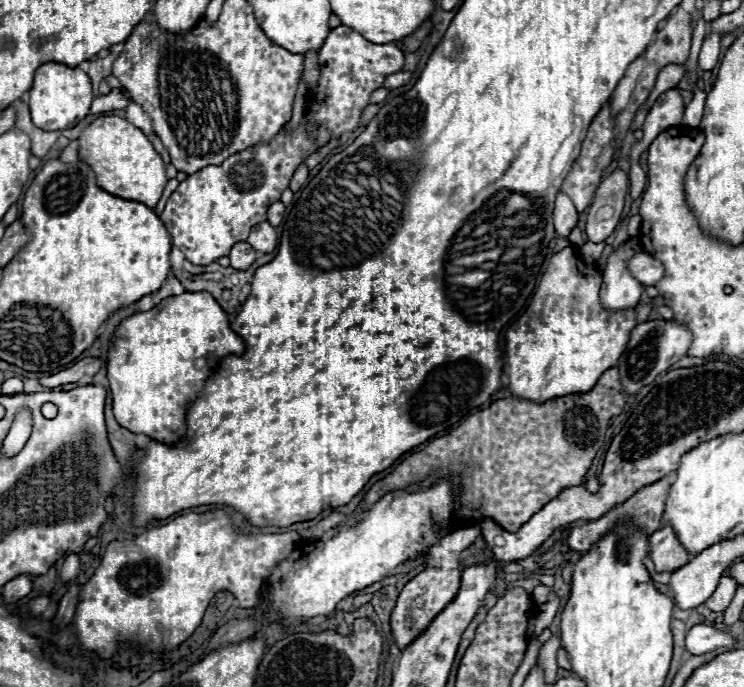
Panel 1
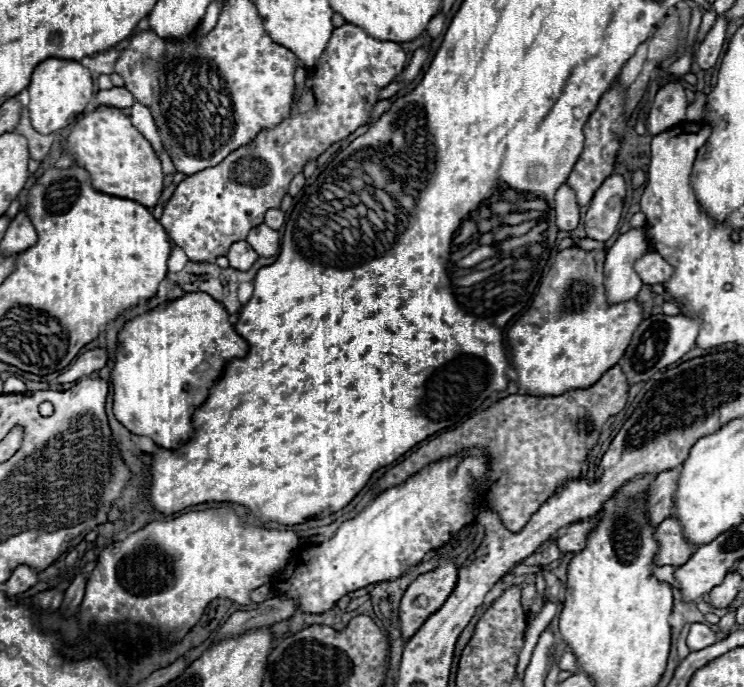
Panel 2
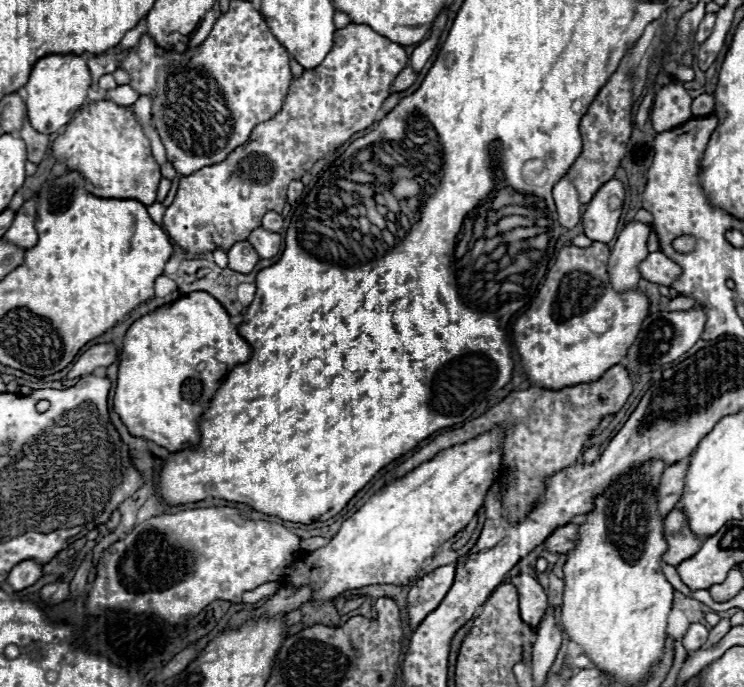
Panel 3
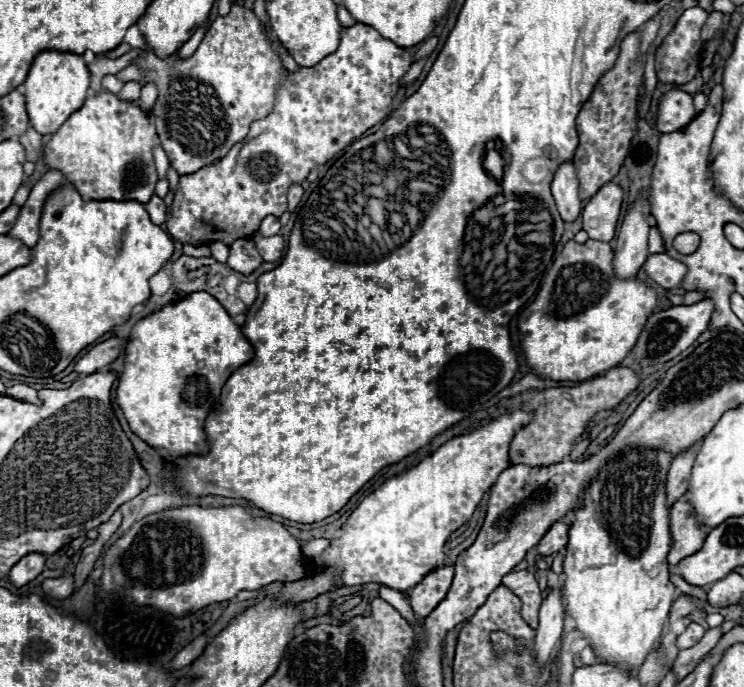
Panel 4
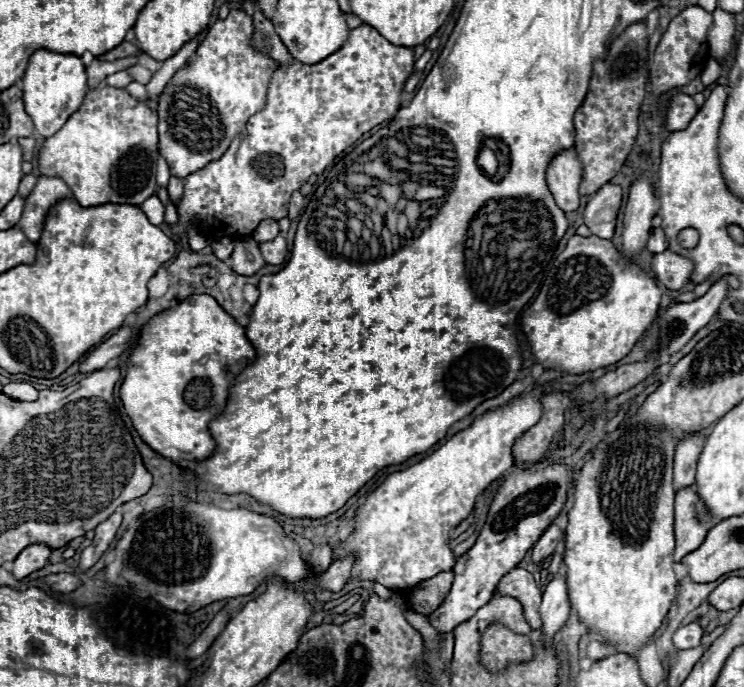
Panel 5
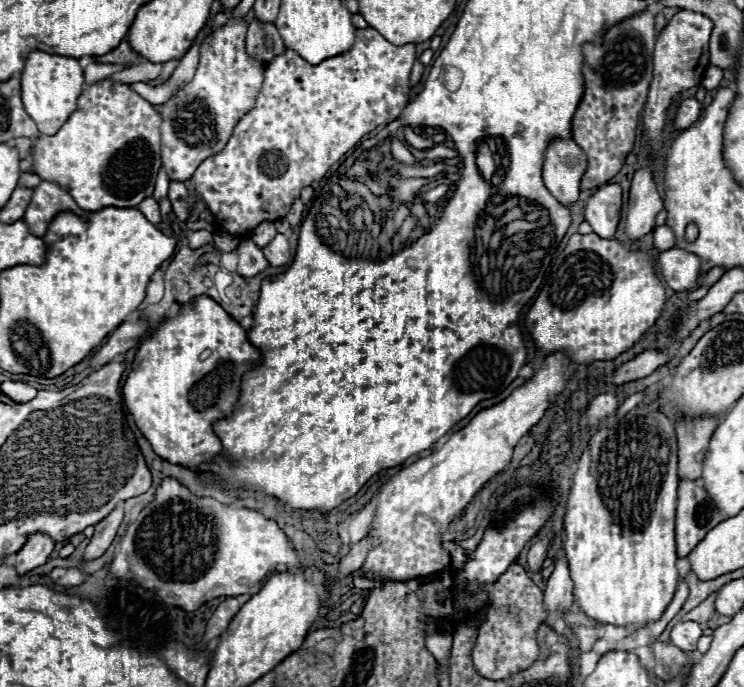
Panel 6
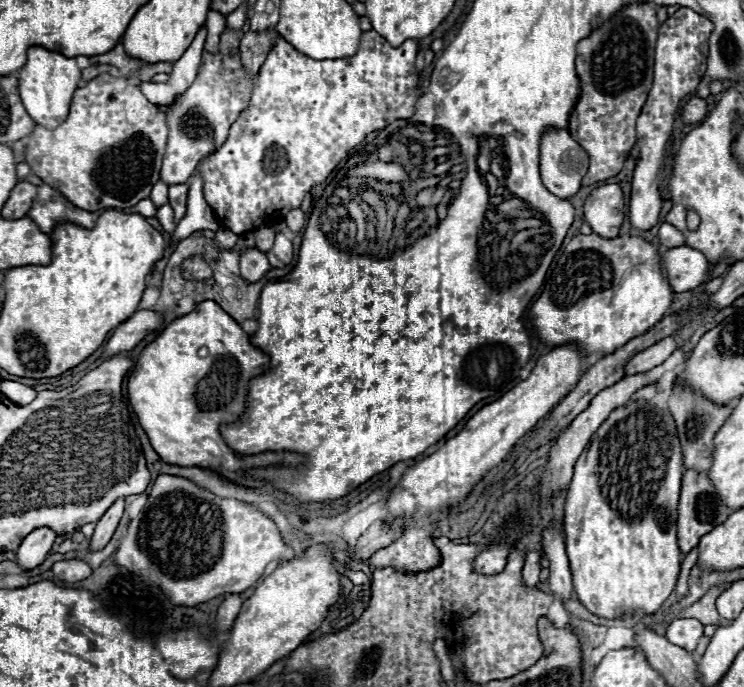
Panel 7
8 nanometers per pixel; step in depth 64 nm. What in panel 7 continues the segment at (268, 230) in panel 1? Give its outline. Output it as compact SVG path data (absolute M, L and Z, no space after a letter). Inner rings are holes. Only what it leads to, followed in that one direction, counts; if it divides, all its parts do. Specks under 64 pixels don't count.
M276 234L276 242L274 242L274 246L266 252L266 256L268 256L268 260L270 260L270 264L272 264L274 268L284 268L284 266L288 266L288 264L292 262L292 258L294 258L292 242L290 242L284 234Z

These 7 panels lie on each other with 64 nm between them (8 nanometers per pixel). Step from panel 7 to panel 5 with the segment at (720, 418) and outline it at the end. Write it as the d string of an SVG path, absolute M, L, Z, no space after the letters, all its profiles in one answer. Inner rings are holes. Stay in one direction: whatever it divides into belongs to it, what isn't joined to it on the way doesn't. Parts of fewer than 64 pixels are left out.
M702 430L698 434L686 436L678 446L676 446L676 454L674 454L674 492L688 488L694 484L694 476L696 476L696 464L698 464L698 456L704 448L706 436L710 430Z

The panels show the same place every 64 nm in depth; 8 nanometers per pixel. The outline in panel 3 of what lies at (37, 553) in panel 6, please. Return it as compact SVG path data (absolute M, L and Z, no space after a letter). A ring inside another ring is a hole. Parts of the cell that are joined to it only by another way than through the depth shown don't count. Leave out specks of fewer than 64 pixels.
M24 560L12 568L6 582L14 592L18 592L18 590L32 586L40 576L42 576L42 566L34 560Z

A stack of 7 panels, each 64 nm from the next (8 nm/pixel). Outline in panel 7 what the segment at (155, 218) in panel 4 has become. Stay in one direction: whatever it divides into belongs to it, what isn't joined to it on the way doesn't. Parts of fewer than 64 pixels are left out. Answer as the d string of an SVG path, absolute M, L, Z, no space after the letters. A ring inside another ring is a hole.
M146 198L146 200L140 200L140 204L132 206L130 210L124 210L124 212L138 212L138 214L142 214L144 218L154 218L154 216L156 216L156 206L152 204L150 198Z

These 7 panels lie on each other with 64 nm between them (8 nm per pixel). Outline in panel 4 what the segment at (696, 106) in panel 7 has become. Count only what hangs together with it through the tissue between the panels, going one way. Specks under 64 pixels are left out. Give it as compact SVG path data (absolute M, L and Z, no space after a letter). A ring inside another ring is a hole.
M672 88L662 94L658 102L656 128L660 132L676 132L684 128L696 116L692 106L692 96L684 90Z

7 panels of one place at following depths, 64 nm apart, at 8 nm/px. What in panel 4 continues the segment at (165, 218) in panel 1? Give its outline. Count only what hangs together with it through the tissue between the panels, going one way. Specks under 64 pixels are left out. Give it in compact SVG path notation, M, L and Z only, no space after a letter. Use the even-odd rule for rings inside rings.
M354 24L342 30L342 40L330 56L312 68L288 72L276 94L274 110L250 126L250 134L242 144L236 144L222 160L200 168L194 174L180 176L172 206L166 212L166 228L170 236L182 244L232 244L238 238L248 238L260 228L264 216L282 216L286 212L286 192L292 184L302 184L314 166L326 164L336 152L354 142L360 134L386 118L392 98L398 92L398 80L410 68L412 56L382 38L366 24Z

